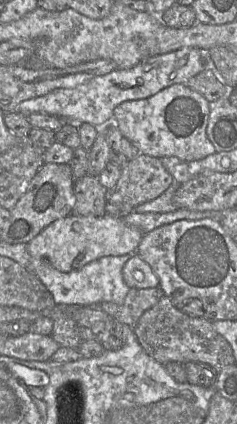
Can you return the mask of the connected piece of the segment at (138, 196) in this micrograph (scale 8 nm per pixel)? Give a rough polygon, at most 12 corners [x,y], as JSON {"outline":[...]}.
{"outline":[[139,154],[122,167],[115,189],[134,208],[174,178],[161,158]]}

